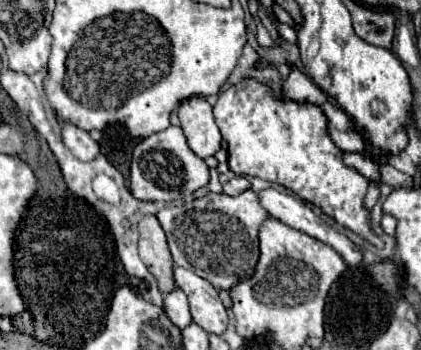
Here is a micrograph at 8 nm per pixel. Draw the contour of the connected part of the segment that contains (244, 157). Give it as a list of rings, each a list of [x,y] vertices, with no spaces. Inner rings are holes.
[[[245,76],[221,92],[213,114],[227,144],[231,172],[277,182],[305,202],[321,208],[337,224],[359,234],[369,244],[383,246],[383,240],[371,230],[371,212],[363,204],[369,180],[343,162],[345,152],[331,140],[327,116],[319,106],[275,96],[271,86]]]

